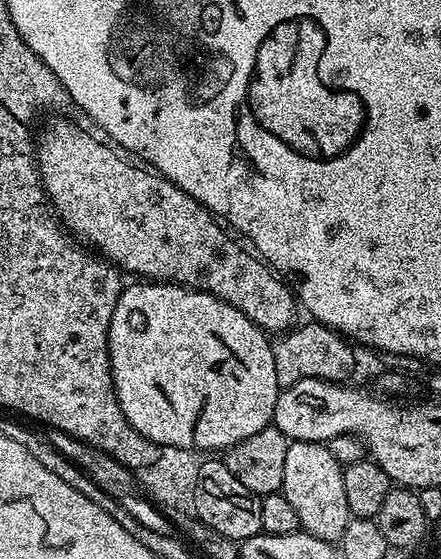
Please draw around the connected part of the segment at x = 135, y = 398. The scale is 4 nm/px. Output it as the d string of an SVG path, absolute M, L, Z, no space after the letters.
M132 281L132 284L121 290L118 301L114 305L114 317L110 317L108 330L108 352L112 366L112 384L118 397L118 405L130 421L130 425L142 437L156 443L162 449L166 447L183 447L195 449L200 453L220 453L229 447L237 447L242 441L254 437L262 429L266 429L274 417L274 405L281 393L278 373L274 373L274 353L269 336L246 317L234 305L214 297L208 291L197 291L194 287L185 287L178 283L161 283L159 281Z

